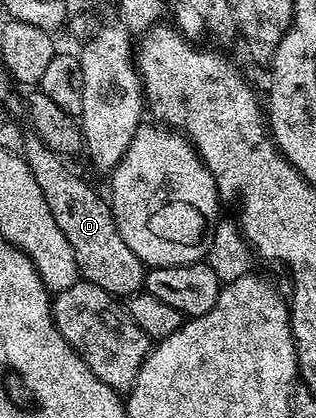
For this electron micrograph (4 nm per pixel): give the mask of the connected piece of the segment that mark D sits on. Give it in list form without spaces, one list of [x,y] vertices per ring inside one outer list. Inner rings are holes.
[[[37,135],[24,137],[21,156],[25,157],[32,175],[36,175],[40,191],[44,191],[44,203],[48,203],[48,211],[52,211],[54,225],[60,227],[64,239],[68,239],[76,255],[81,280],[108,291],[115,299],[133,297],[143,288],[147,270],[132,247],[124,243],[107,198],[103,194],[101,197],[88,182],[81,181],[76,174],[69,173],[62,162],[65,160],[52,152]]]

